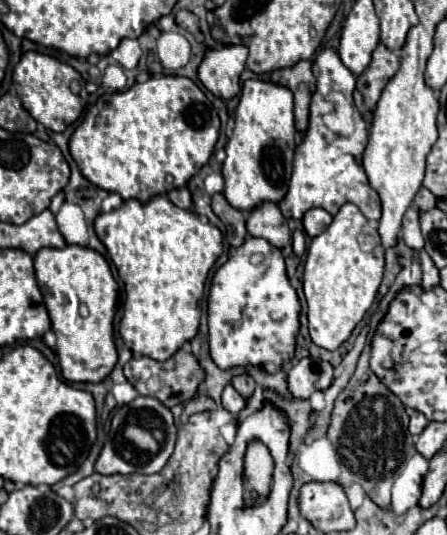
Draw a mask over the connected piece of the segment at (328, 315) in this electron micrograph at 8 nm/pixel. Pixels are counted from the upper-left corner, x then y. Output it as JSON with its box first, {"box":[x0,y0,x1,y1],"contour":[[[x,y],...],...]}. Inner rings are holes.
{"box":[303,204,385,350],"contour":[[[343,204],[333,216],[331,226],[313,238],[307,250],[303,288],[309,306],[309,334],[317,346],[337,350],[351,336],[353,328],[375,302],[383,278],[383,266],[385,250],[379,242],[377,222],[367,220],[355,204]]]}

